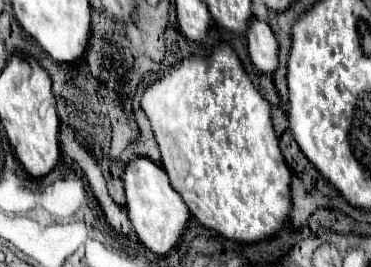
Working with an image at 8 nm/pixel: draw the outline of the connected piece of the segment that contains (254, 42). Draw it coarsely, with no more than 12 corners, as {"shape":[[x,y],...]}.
{"shape":[[251,18],[247,50],[263,74],[277,70],[277,40],[271,28]]}

